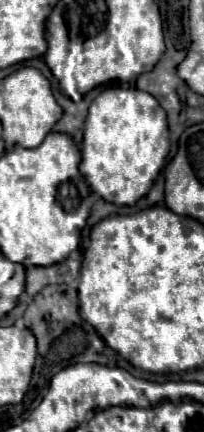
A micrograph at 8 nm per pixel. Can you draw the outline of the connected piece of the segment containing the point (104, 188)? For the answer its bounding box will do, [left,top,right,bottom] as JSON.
[79,87,169,205]

